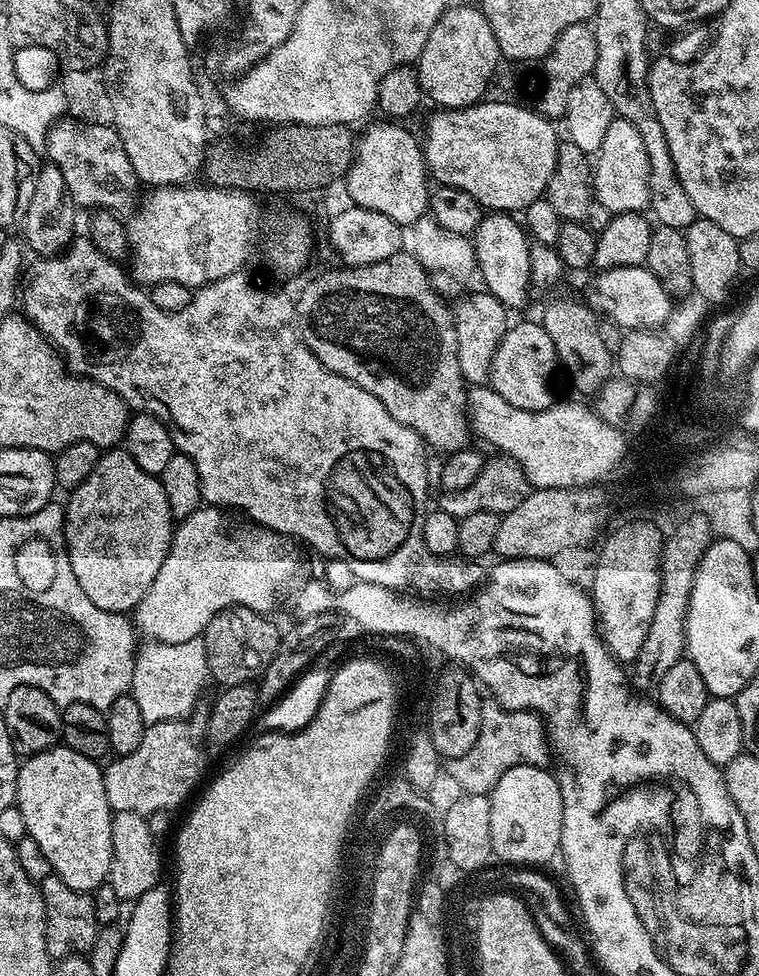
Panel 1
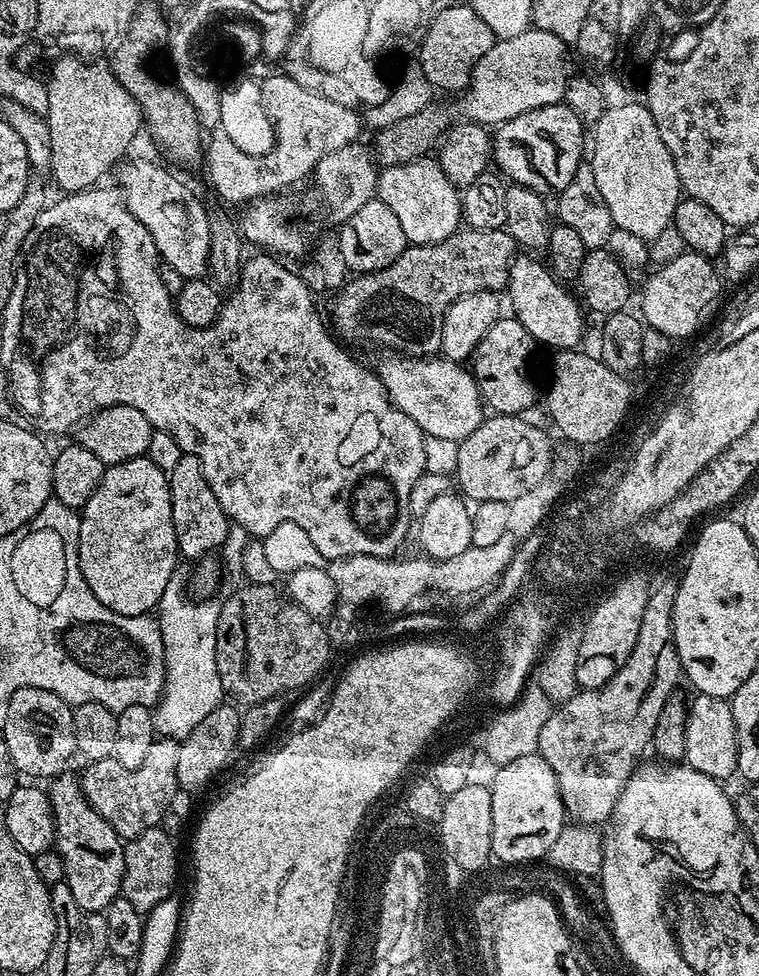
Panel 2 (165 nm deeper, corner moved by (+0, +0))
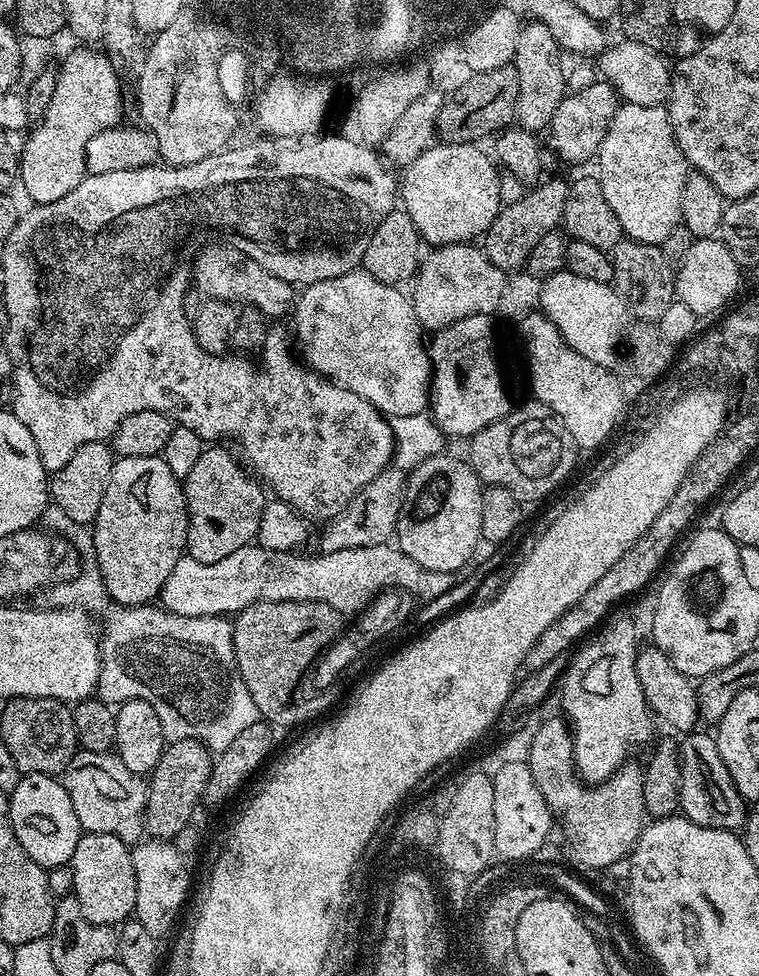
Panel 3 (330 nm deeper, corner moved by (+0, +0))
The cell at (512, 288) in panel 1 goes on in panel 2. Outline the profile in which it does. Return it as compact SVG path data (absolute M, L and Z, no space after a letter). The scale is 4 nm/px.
M517 254L512 258L508 270L508 287L506 295L512 303L511 315L531 334L537 345L544 344L551 350L572 350L584 336L584 316L581 303L577 297L567 292L565 285L535 260L535 255Z

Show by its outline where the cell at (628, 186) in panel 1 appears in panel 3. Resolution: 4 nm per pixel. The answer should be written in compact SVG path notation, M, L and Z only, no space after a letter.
M621 103L612 116L606 137L596 155L596 177L602 186L606 202L618 218L625 235L641 243L661 244L671 230L679 227L681 216L682 187L690 171L690 165L674 138L669 114L665 105L637 106Z

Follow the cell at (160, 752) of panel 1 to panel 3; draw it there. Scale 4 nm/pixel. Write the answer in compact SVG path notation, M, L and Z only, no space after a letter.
M77 751L72 761L66 765L62 773L62 783L66 794L70 794L70 802L74 805L74 814L78 814L78 822L84 832L94 834L114 834L123 844L135 846L141 843L145 835L144 811L148 801L148 785L145 777L126 770L120 757L112 752Z

